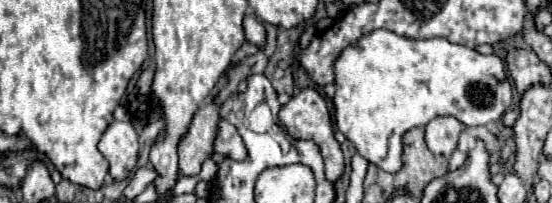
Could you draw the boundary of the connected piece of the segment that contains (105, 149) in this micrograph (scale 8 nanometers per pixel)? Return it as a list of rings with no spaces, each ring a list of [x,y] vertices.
[[[113,121],[99,141],[99,151],[109,161],[109,175],[115,181],[123,181],[137,167],[139,141],[131,123]]]

